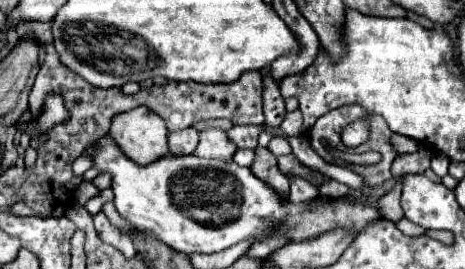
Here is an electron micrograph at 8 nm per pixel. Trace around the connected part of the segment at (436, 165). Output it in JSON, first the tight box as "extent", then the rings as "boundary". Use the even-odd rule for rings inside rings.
{"extent":[431,153,449,177],"boundary":[[[437,153],[431,157],[431,169],[439,175],[439,177],[445,177],[447,175],[447,167],[449,167],[449,157],[443,155],[443,153]]]}

